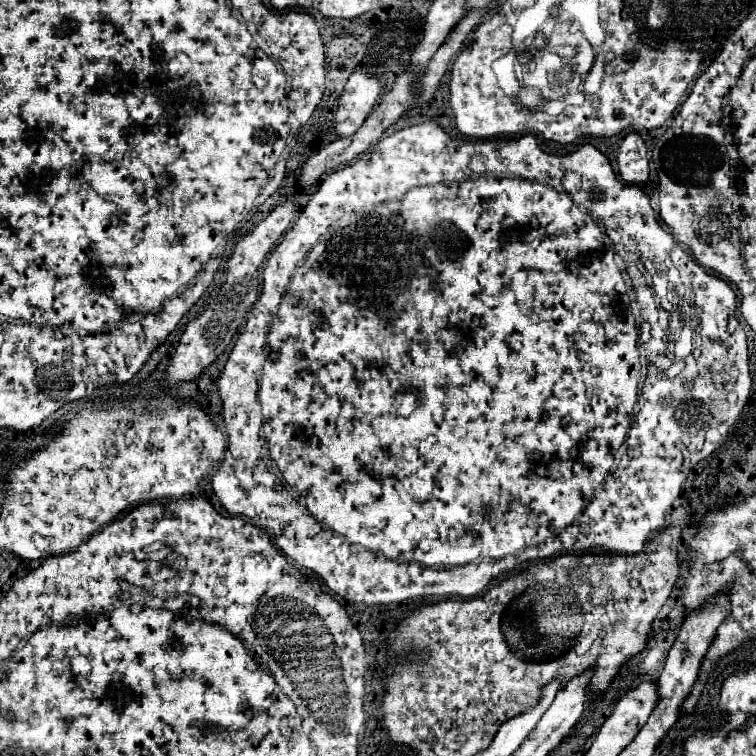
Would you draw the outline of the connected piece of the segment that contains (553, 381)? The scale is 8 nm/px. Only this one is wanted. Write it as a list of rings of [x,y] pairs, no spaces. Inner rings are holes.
[[[436,120],[396,130],[380,140],[370,154],[328,174],[304,206],[294,228],[270,254],[262,272],[262,292],[250,308],[244,332],[238,336],[218,378],[228,448],[212,486],[222,506],[230,514],[250,518],[252,524],[266,528],[286,556],[314,570],[336,596],[364,604],[448,594],[472,598],[494,578],[510,574],[530,560],[546,560],[556,552],[640,552],[650,534],[664,528],[674,500],[682,492],[686,470],[726,442],[730,428],[750,400],[752,379],[746,332],[736,320],[734,292],[740,292],[736,284],[708,274],[686,250],[674,252],[676,242],[656,220],[646,192],[638,184],[624,184],[610,174],[614,172],[608,158],[588,142],[560,156],[543,152],[533,134],[508,141],[454,140]],[[370,158],[378,160],[370,166]],[[568,171],[582,176],[582,188],[576,192],[574,202],[566,192],[556,192],[556,184]],[[581,208],[588,208],[594,219]],[[615,252],[622,256],[623,263],[615,262]],[[660,312],[668,322],[668,330],[660,330]]]

